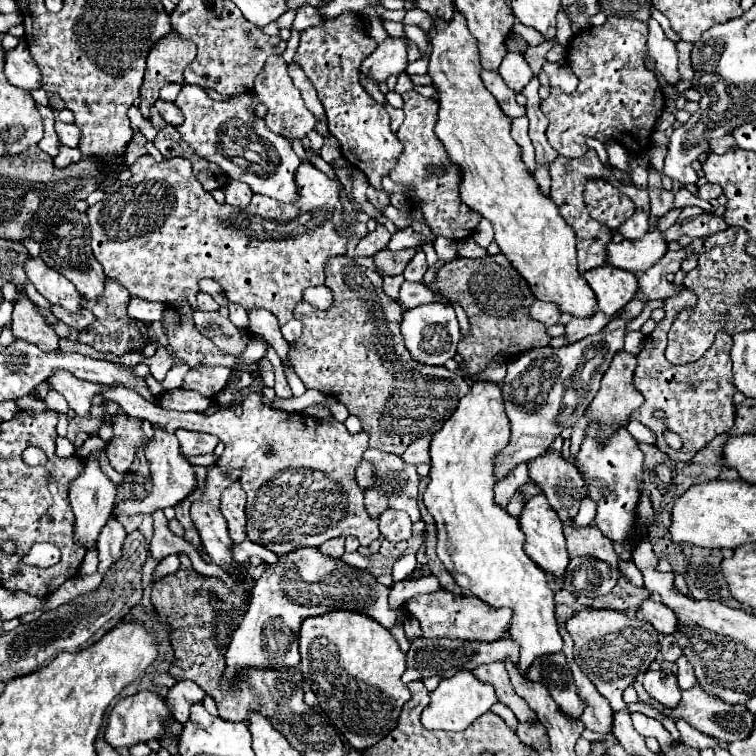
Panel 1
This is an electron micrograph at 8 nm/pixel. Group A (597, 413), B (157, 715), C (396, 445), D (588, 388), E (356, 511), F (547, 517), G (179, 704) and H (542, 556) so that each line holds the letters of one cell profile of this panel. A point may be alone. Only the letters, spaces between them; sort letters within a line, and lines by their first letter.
A
B
C
D
E
F H
G

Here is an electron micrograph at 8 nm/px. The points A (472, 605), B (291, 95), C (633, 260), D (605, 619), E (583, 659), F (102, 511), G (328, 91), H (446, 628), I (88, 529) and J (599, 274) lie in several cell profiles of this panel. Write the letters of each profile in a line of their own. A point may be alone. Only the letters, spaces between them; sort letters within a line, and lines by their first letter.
A H
B
C
D E
F I
G
J

